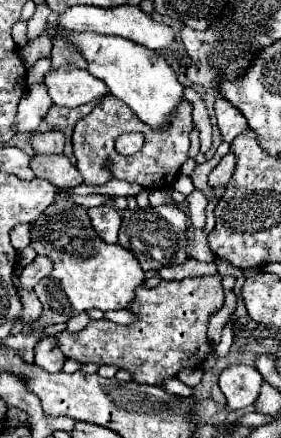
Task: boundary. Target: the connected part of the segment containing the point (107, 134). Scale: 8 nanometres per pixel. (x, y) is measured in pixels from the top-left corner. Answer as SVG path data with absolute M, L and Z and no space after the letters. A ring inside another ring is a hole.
M103 97L101 105L97 105L87 117L77 121L73 131L73 153L77 157L77 169L81 171L83 181L87 185L103 185L113 177L137 183L145 189L169 189L177 179L181 165L187 161L189 133L193 129L191 111L191 103L185 101L185 109L177 113L177 121L173 121L173 125L169 125L165 133L153 133L153 129L145 129L145 125L141 125L141 121L133 117L133 111L127 105L121 105L117 97ZM127 131L139 131L145 137L141 151L131 157L123 157L115 151L115 139Z

